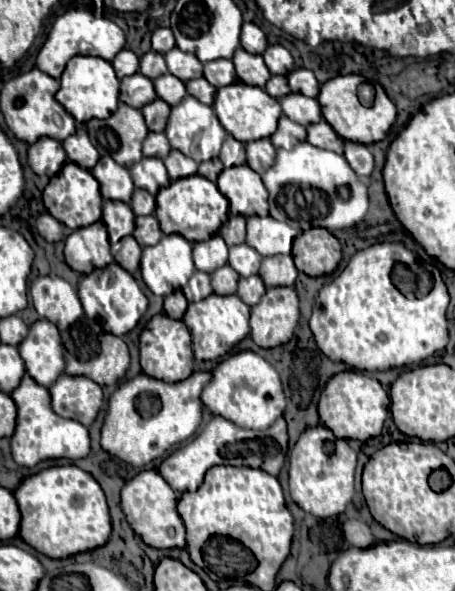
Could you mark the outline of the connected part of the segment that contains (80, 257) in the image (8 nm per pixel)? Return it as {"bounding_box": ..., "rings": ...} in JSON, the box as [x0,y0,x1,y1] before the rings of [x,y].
{"bounding_box":[64,221,114,275],"rings":[[[102,221],[72,231],[66,237],[64,257],[68,267],[80,275],[88,275],[94,269],[102,269],[110,265],[114,257],[112,257],[108,233]]]}

